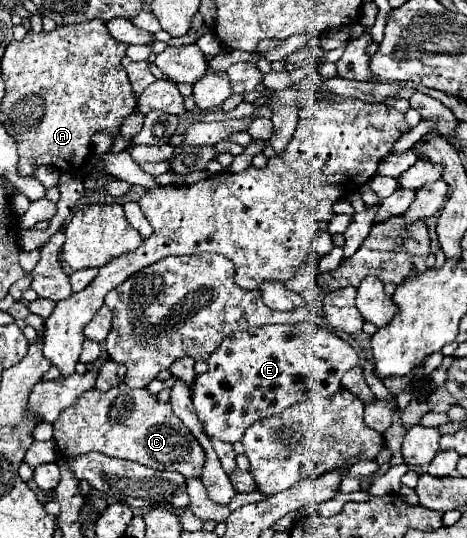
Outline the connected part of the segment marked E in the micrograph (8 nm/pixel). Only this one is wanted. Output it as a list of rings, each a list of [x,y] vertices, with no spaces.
[[[312,321],[296,325],[266,325],[256,329],[256,335],[246,331],[234,331],[210,355],[208,371],[196,375],[190,387],[190,397],[206,435],[210,439],[220,439],[224,443],[236,443],[242,439],[248,425],[272,415],[282,415],[284,409],[288,409],[294,403],[300,403],[310,395],[332,397],[336,391],[340,391],[344,373],[356,365],[358,353],[344,339],[340,339],[328,329],[318,327]]]

